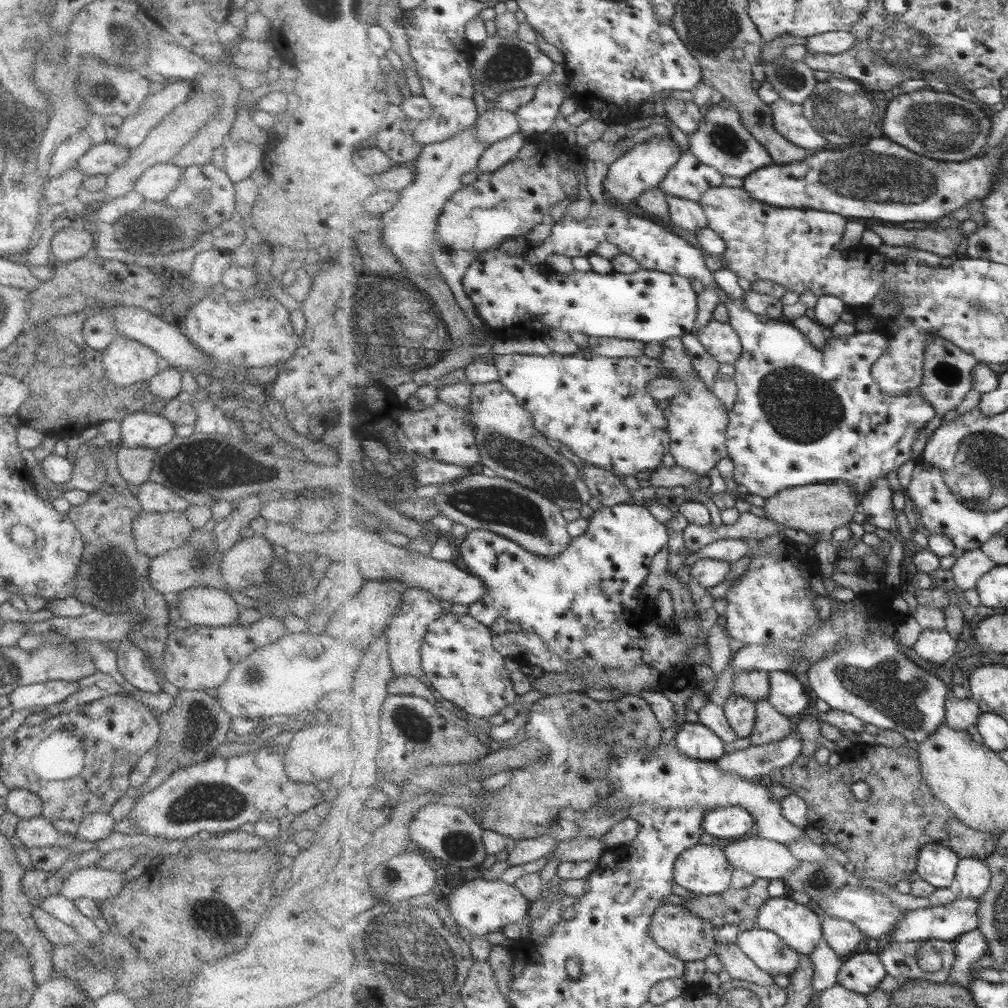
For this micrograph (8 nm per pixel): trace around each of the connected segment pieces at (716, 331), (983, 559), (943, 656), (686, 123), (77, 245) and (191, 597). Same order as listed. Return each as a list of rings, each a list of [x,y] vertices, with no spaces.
[[[712,320],[712,323],[700,332],[699,337],[708,352],[716,356],[720,364],[738,364],[744,355],[741,335],[730,322]]]
[[[978,549],[965,551],[957,559],[951,571],[957,586],[962,587],[964,590],[978,590],[982,577],[985,577],[998,565],[998,562],[990,558],[990,555],[986,554],[983,549]]]
[[[925,629],[915,650],[925,660],[946,664],[958,652],[958,642],[946,630]]]
[[[675,98],[665,100],[664,110],[667,116],[686,134],[694,134],[700,124],[706,120],[706,110],[693,101]]]
[[[64,228],[55,232],[52,240],[52,253],[64,263],[83,258],[93,253],[94,234],[89,230]]]
[[[192,586],[186,590],[182,590],[176,599],[178,603],[178,613],[180,618],[184,618],[191,625],[200,625],[207,627],[220,627],[236,625],[236,620],[240,616],[240,605],[232,599],[228,591],[217,589],[210,586]]]

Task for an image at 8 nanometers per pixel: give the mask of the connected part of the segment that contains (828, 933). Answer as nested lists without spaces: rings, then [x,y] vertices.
[[[822,914],[825,940],[840,955],[853,954],[860,951],[863,941],[868,938],[859,926],[848,919],[834,918],[830,914]]]

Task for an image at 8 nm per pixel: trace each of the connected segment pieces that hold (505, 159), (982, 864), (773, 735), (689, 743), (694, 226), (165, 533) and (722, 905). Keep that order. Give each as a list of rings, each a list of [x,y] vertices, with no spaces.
[[[518,133],[506,140],[493,144],[482,156],[479,172],[494,173],[501,170],[503,166],[515,161],[520,156],[520,152],[526,146],[526,142],[528,142],[527,137]]]
[[[961,858],[957,870],[957,881],[961,886],[961,898],[982,898],[992,886],[992,870],[982,858]]]
[[[768,699],[757,704],[757,729],[750,738],[756,746],[773,744],[792,735],[792,720],[776,709]]]
[[[686,722],[676,744],[686,756],[704,762],[719,761],[727,755],[725,740],[700,722]]]
[[[668,195],[668,201],[671,205],[671,220],[677,227],[696,234],[702,228],[710,227],[709,216],[700,203],[671,195]]]
[[[180,511],[142,512],[132,520],[132,532],[138,550],[150,558],[186,544],[195,528]]]
[[[761,878],[756,880],[754,886],[737,889],[732,887],[728,892],[717,895],[697,895],[684,902],[688,909],[694,911],[696,915],[702,918],[710,919],[718,928],[728,926],[728,924],[742,924],[746,919],[758,919],[762,906],[772,898],[770,896],[770,884],[772,882],[768,879]]]

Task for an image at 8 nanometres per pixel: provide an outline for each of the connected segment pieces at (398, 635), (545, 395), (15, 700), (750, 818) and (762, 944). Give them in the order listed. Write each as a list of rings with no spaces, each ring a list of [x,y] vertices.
[[[408,588],[403,595],[404,602],[399,613],[392,618],[387,628],[388,638],[390,638],[390,657],[393,670],[397,677],[415,676],[420,680],[426,681],[427,677],[423,668],[423,648],[426,634],[430,626],[443,616],[442,602],[436,594],[424,588]]]
[[[582,348],[580,352],[572,354],[572,356],[562,356],[562,354],[552,353],[550,356],[535,355],[535,354],[509,354],[509,355],[496,355],[492,356],[496,366],[500,368],[500,378],[507,387],[520,400],[522,406],[525,406],[532,414],[534,414],[534,423],[538,430],[542,431],[550,440],[561,441],[578,455],[584,462],[590,463],[597,468],[604,469],[608,472],[614,472],[620,476],[636,476],[640,472],[646,472],[648,470],[655,470],[664,466],[664,456],[667,452],[671,452],[672,448],[672,435],[670,432],[670,420],[666,416],[666,409],[658,408],[657,399],[650,394],[648,385],[654,379],[658,377],[666,377],[666,364],[663,364],[662,358],[649,358],[644,355],[641,357],[630,358],[610,358],[608,356],[602,356],[602,354],[594,354],[592,350]]]
[[[47,681],[41,684],[17,687],[10,694],[10,705],[16,710],[44,707],[62,703],[79,689],[78,682]]]
[[[742,806],[713,810],[704,818],[704,832],[718,838],[744,838],[757,827],[754,815]]]
[[[759,926],[738,934],[737,943],[762,970],[774,976],[789,976],[800,966],[802,955],[794,951],[782,936]]]

